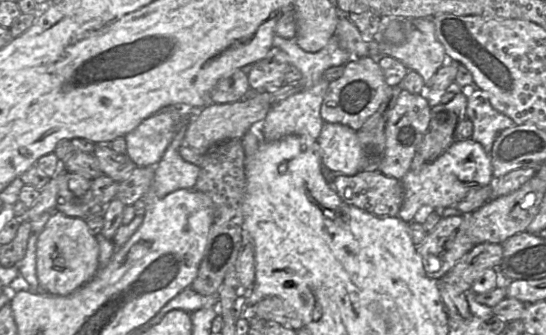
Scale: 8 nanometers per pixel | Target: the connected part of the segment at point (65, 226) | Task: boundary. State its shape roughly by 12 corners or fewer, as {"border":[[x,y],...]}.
{"border":[[54,211],[36,244],[44,292],[66,296],[99,271],[86,221]]}

